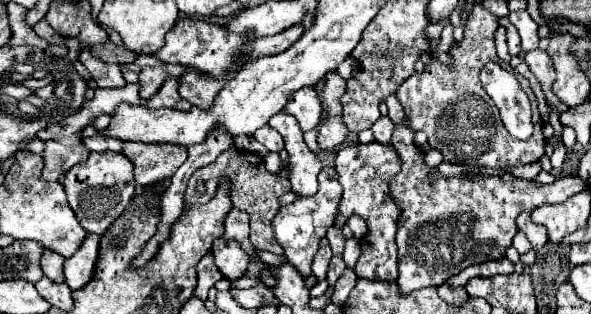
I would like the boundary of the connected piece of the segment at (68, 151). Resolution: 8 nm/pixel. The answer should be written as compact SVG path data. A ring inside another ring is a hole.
M49 140L43 156L45 156L45 168L41 176L49 182L55 182L61 180L71 166L87 160L89 150L85 146L65 146L59 140Z

